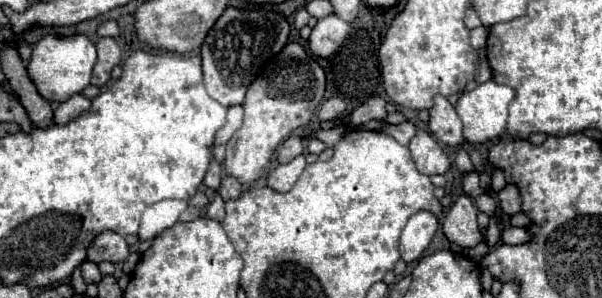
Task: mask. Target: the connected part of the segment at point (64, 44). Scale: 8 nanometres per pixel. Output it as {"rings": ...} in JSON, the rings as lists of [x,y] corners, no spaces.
{"rings":[[[47,34],[33,44],[31,60],[27,64],[27,74],[37,86],[37,92],[47,102],[65,102],[69,96],[79,94],[83,92],[85,86],[89,86],[95,60],[97,60],[95,44],[85,34],[73,34],[73,36]]]}

